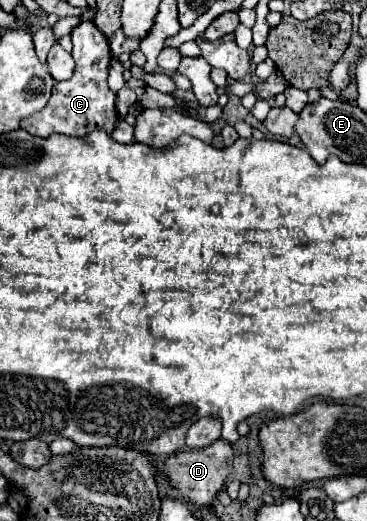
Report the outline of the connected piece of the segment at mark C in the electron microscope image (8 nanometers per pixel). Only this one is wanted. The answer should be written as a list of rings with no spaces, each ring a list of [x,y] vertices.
[[[84,19],[78,27],[72,29],[72,57],[76,61],[74,75],[68,81],[60,81],[52,89],[52,97],[48,105],[38,111],[32,117],[26,117],[22,121],[22,129],[28,131],[30,135],[38,137],[48,137],[52,133],[60,135],[72,135],[72,137],[84,137],[90,131],[104,129],[108,135],[114,131],[116,121],[118,121],[118,111],[114,107],[116,95],[108,87],[108,67],[110,67],[110,47],[108,39],[102,35],[102,31],[94,25],[94,21]]]

